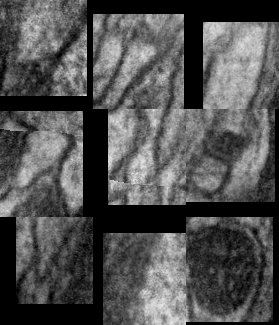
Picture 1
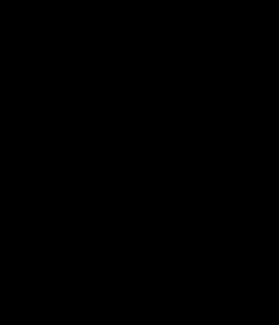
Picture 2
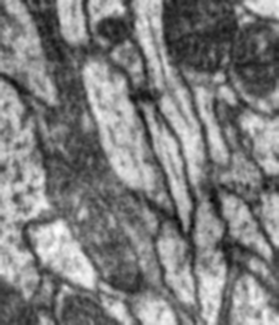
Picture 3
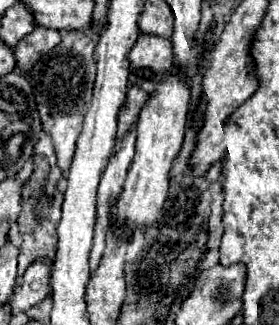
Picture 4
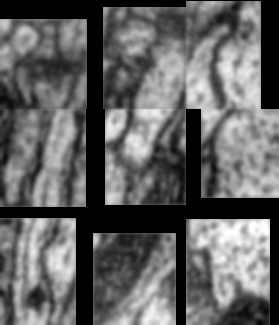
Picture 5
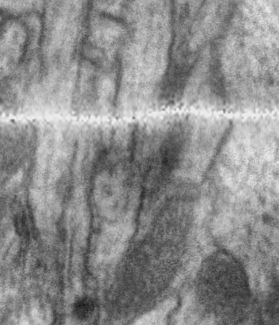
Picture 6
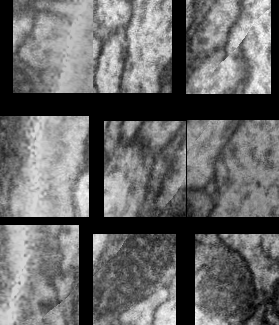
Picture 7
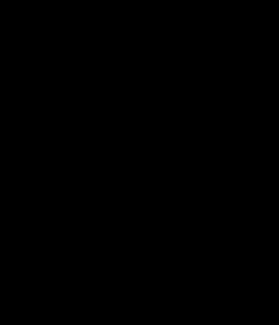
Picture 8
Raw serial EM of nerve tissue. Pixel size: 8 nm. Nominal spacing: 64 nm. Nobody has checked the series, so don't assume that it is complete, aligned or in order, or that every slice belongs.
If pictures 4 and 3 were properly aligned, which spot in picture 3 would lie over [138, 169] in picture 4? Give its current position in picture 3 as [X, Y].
[132, 119]

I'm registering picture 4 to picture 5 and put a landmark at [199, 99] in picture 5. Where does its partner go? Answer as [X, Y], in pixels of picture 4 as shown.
[227, 87]

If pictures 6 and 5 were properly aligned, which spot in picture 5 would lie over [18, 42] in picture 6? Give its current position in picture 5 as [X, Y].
[25, 46]

